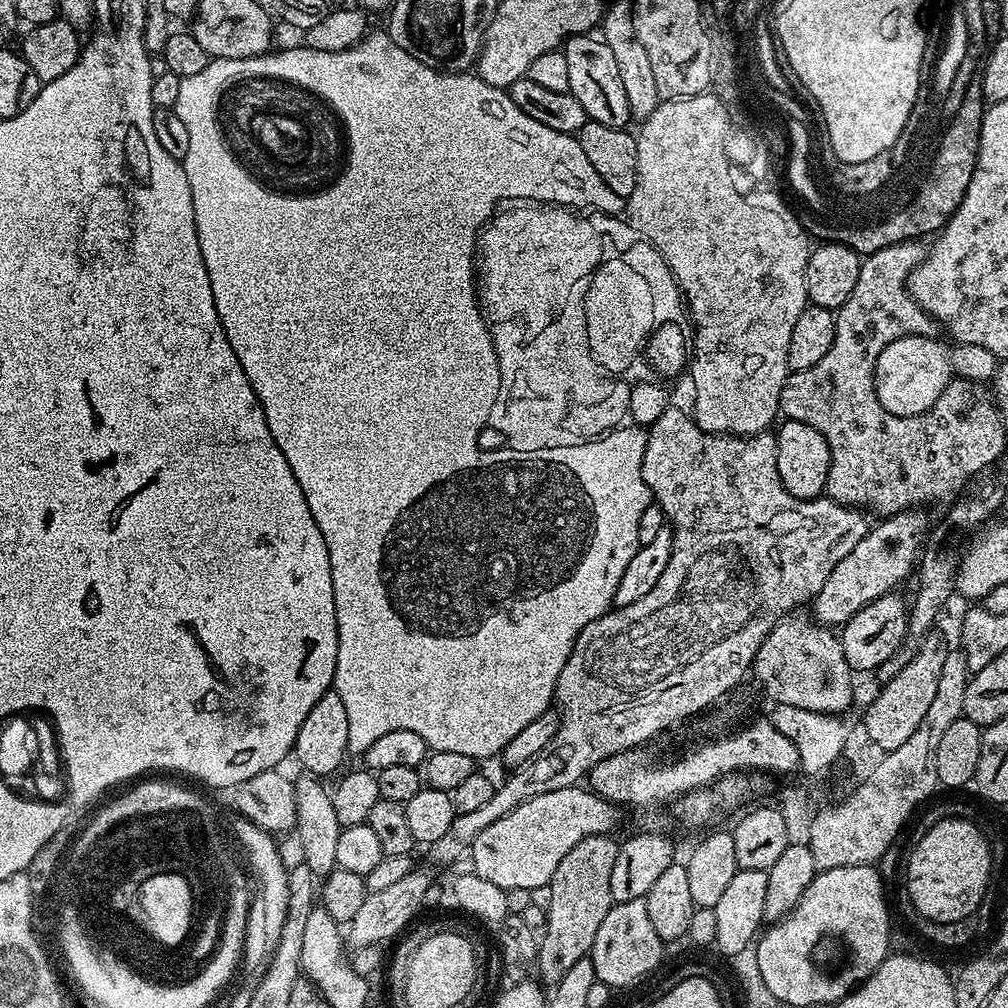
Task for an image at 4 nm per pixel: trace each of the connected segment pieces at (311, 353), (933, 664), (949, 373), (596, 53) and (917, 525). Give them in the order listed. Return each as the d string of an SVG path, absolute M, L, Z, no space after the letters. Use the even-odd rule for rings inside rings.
M368 34L357 46L340 50L337 53L327 53L326 50L311 46L301 46L296 49L272 50L262 56L254 58L230 58L229 60L209 59L206 70L199 74L183 77L178 86L178 102L175 106L178 118L186 122L186 130L190 133L190 150L186 150L183 158L186 178L192 187L194 198L194 222L198 230L198 246L202 250L202 258L206 262L206 270L210 274L210 290L214 290L214 306L218 310L218 318L222 322L222 330L234 346L234 354L238 354L238 362L242 362L242 370L246 370L246 378L250 378L250 386L256 392L258 402L266 414L266 426L270 426L270 434L274 434L274 442L278 442L278 450L286 454L286 462L290 462L290 470L294 470L294 478L298 478L298 486L302 486L302 494L306 498L306 506L310 506L310 514L314 514L314 522L318 522L318 530L322 530L322 538L326 538L326 550L330 554L330 570L332 571L332 585L334 586L334 610L338 618L338 662L336 663L336 678L334 690L342 698L346 706L346 722L350 722L348 735L348 752L362 754L382 734L390 734L390 730L412 730L427 742L429 749L434 752L452 750L454 754L466 754L473 758L500 754L520 730L538 719L543 712L549 711L556 694L556 683L562 674L562 668L572 653L574 642L580 631L599 616L604 616L613 607L616 591L622 582L622 574L626 574L626 566L630 566L630 558L640 548L638 542L638 522L642 518L642 510L653 503L652 492L642 478L642 458L646 450L648 433L640 426L619 426L605 431L604 435L588 440L586 446L579 450L565 450L552 455L543 455L539 458L514 458L508 452L485 454L476 452L476 428L482 427L486 406L492 404L494 395L494 361L490 342L480 335L476 304L470 298L478 286L476 265L478 263L478 237L481 228L492 219L497 211L496 200L508 200L511 196L520 202L543 202L561 206L578 206L576 204L593 204L596 210L603 210L609 216L620 216L625 211L625 197L614 194L602 178L598 178L598 170L590 166L586 154L582 151L579 139L573 133L550 130L550 126L542 126L542 122L534 122L530 114L522 114L518 106L508 97L503 88L490 86L490 82L482 82L475 74L457 74L454 72L437 72L436 69L426 66L426 62L418 62L414 54L402 50L387 34L373 36ZM216 112L235 112L240 116L244 112L268 112L268 144L284 144L284 172L320 172L320 176L312 176L312 180L320 180L320 188L328 188L332 184L332 176L336 172L348 172L344 180L340 180L340 188L332 192L328 188L328 196L316 196L316 200L280 200L280 196L268 196L268 192L260 192L236 164L232 164L232 156L228 156L228 148L224 148L224 140L220 140L220 132L216 132Z
M931 634L919 643L912 656L888 681L884 689L873 698L864 712L863 735L869 736L885 752L892 752L902 742L907 742L910 734L922 726L922 718L926 718L926 709L938 691L938 677L942 675L942 666L946 662L950 645L937 634Z
M903 336L895 339L878 356L875 366L875 390L884 409L896 417L914 417L932 408L942 390L956 378L988 382L996 375L998 358L982 346L951 346L929 336Z
M595 35L569 36L562 51L566 58L566 66L570 73L568 91L578 102L582 102L582 110L586 110L589 120L602 126L623 128L632 120L630 101L626 98L626 89L622 86L622 73L618 70L614 53L606 46L603 39Z
M916 510L900 512L897 516L883 519L877 528L876 525L869 527L862 542L858 542L858 546L854 546L854 550L850 550L850 554L846 554L846 558L842 558L842 562L838 562L838 566L834 566L834 570L830 570L830 578L826 578L822 590L818 590L818 594L811 601L810 609L812 608L813 612L811 615L814 617L815 623L825 626L843 626L852 616L858 614L866 605L874 603L880 596L895 593L898 589L896 587L911 572L913 575L918 564L918 557L922 552L920 535L924 532L924 520L919 516L920 514Z

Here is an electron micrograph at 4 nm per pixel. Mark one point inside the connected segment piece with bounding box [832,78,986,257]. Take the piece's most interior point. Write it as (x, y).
(957, 153)

